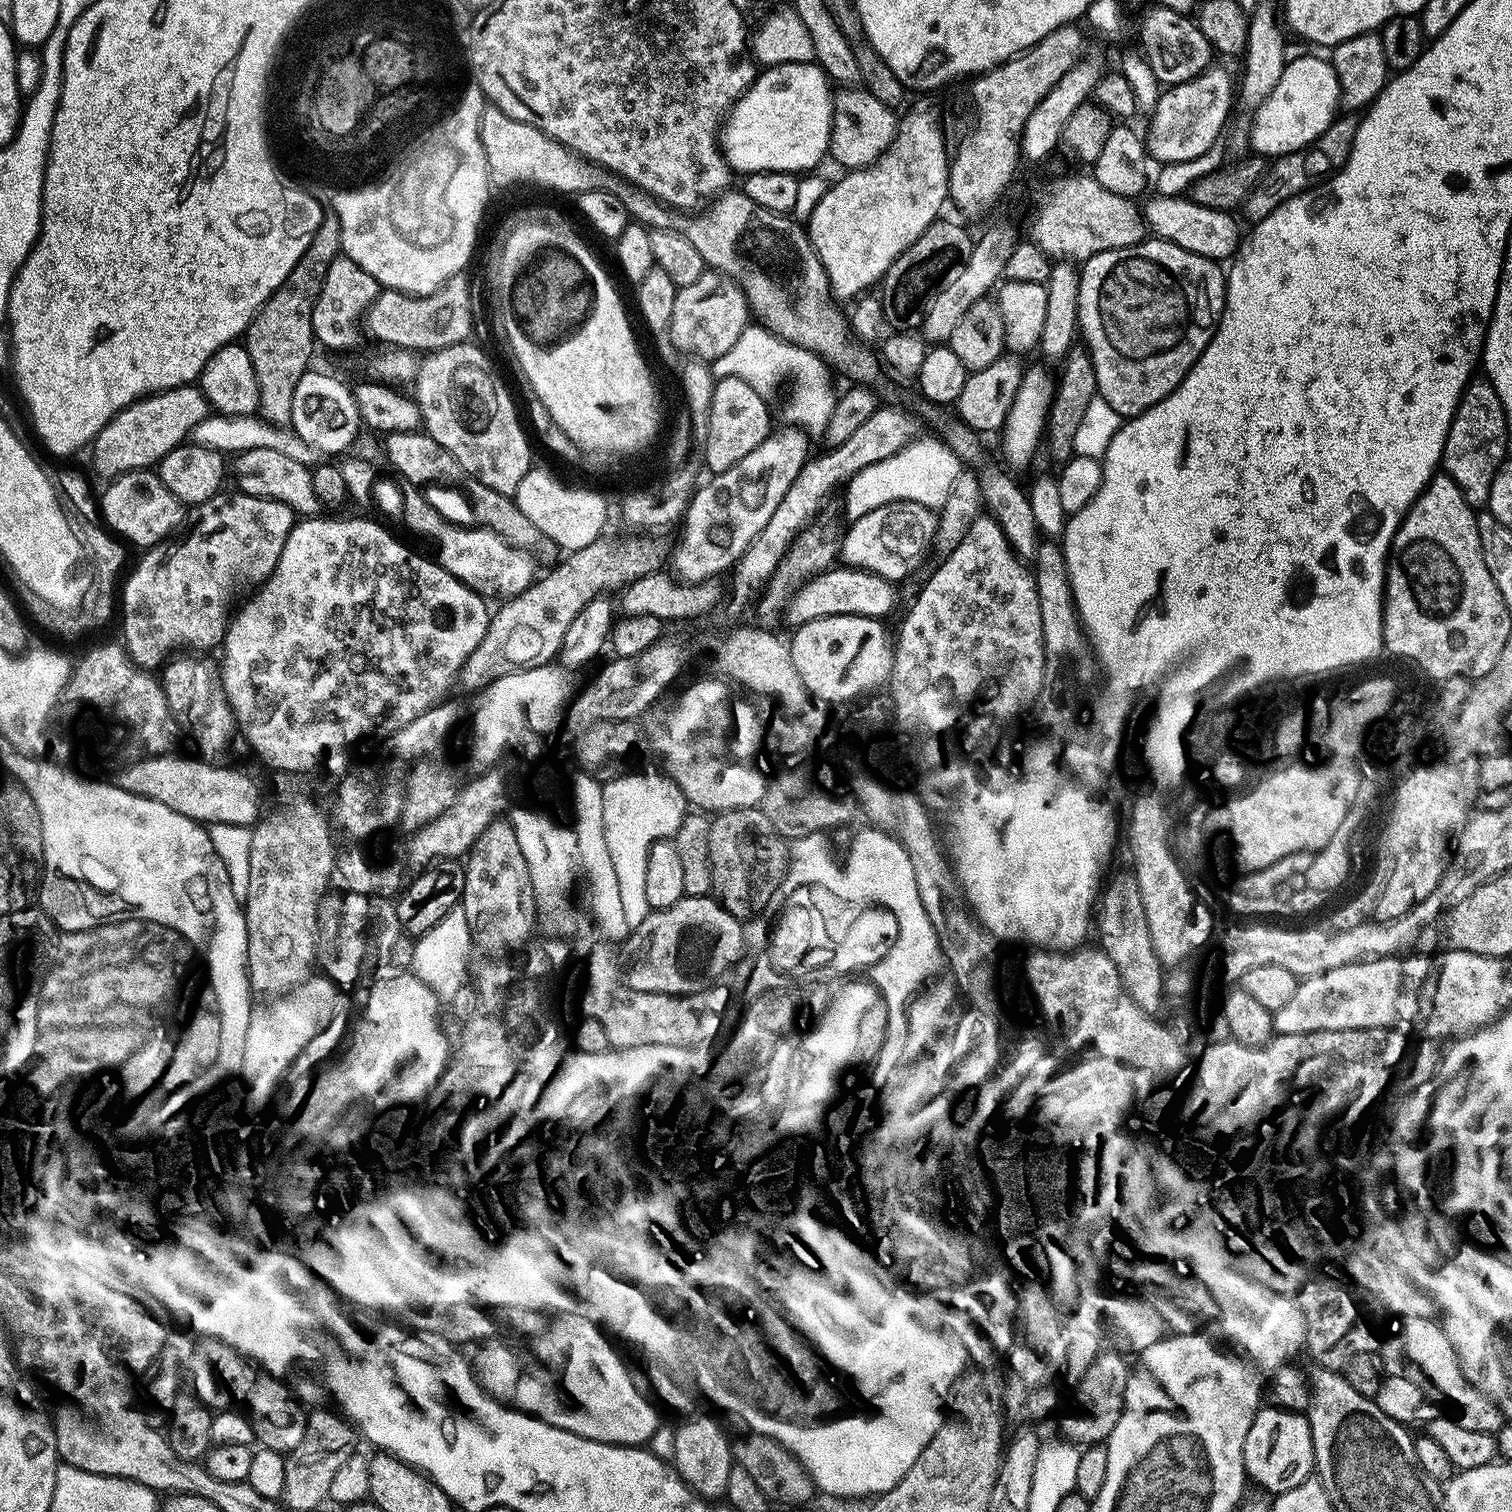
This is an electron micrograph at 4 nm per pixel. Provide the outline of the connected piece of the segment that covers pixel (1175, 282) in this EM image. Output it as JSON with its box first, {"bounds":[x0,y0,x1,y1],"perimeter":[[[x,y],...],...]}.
{"bounds":[1078,238,1225,418],"perimeter":[[[1145,238],[1141,244],[1094,254],[1083,261],[1079,276],[1078,332],[1084,335],[1082,344],[1093,360],[1098,395],[1110,402],[1121,418],[1142,414],[1155,404],[1163,405],[1212,341],[1224,314],[1225,269],[1217,261],[1182,250],[1182,246],[1169,240]]]}

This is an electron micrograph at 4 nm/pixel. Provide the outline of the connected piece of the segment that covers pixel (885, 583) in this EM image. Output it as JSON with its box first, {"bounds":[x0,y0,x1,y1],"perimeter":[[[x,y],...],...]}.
{"bounds":[782,566,898,626],"perimeter":[[[833,566],[827,572],[812,576],[792,595],[782,613],[783,623],[799,626],[818,618],[831,616],[870,616],[885,618],[898,603],[898,592],[893,581],[861,568]]]}

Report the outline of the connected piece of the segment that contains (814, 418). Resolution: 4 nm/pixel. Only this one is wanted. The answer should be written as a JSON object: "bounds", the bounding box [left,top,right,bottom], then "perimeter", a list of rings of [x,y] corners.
{"bounds":[711,323,837,443],"perimeter":[[[751,323],[738,336],[737,342],[719,359],[711,363],[715,379],[722,377],[738,377],[749,383],[759,393],[767,395],[777,386],[782,378],[792,377],[792,396],[784,405],[780,414],[785,425],[800,427],[807,434],[811,443],[821,443],[824,439],[830,415],[834,412],[837,391],[832,386],[829,365],[804,347],[787,343],[779,336],[773,335],[763,325]]]}

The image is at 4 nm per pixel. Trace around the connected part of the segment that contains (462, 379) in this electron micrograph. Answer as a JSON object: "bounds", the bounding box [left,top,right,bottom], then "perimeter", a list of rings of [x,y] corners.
{"bounds":[414,342,533,497],"perimeter":[[[473,342],[455,344],[427,353],[419,361],[414,379],[414,399],[420,408],[422,428],[478,482],[513,497],[518,484],[533,467],[529,433],[516,417],[518,404],[512,401],[492,360]]]}

